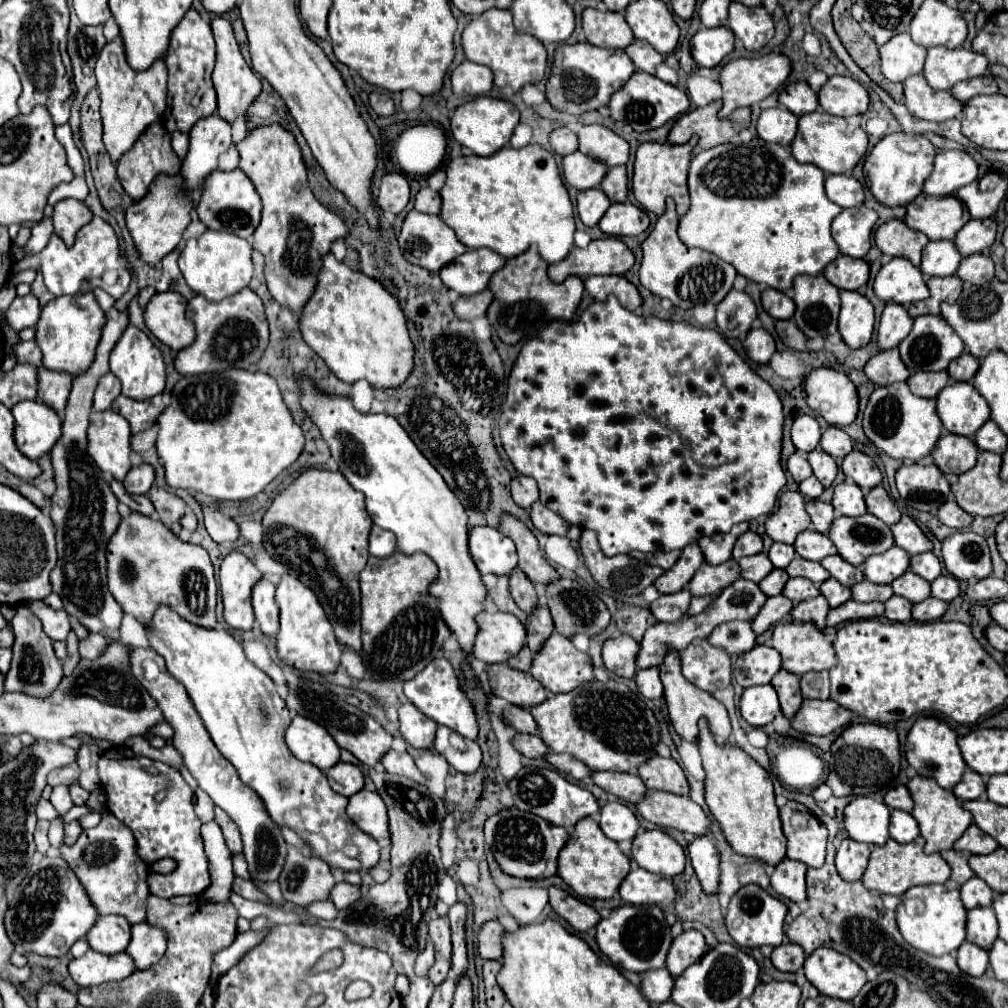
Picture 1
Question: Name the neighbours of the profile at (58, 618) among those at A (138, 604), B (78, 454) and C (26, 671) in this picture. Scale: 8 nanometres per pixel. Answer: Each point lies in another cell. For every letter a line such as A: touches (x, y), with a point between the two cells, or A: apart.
A: apart
B: touches (67, 613)
C: touches (42, 625)

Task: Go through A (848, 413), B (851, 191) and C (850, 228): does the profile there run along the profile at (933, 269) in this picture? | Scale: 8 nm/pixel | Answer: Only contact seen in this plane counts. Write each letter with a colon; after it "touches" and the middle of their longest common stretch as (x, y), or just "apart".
A: apart
B: apart
C: apart

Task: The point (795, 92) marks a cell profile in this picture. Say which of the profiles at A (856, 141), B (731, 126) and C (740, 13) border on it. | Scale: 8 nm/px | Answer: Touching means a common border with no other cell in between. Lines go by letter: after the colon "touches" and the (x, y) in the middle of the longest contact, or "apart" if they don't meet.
A: touches (807, 113)
B: apart
C: apart

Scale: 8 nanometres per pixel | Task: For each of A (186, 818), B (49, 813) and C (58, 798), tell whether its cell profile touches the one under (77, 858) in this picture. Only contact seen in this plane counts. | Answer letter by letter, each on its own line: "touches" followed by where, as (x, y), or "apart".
A: touches (131, 833)
B: apart
C: apart

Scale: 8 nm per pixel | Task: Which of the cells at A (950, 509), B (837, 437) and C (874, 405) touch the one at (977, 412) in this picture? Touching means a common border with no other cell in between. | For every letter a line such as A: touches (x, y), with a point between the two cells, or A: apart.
A: apart
B: apart
C: touches (938, 415)

